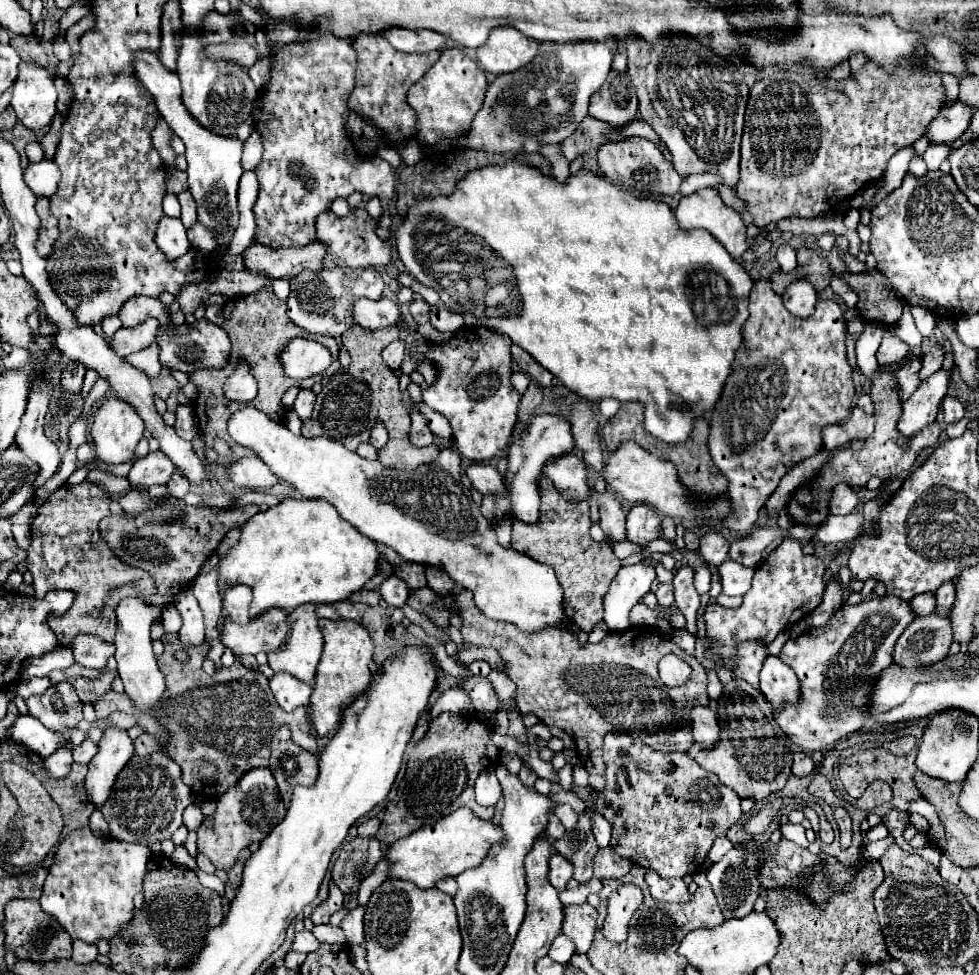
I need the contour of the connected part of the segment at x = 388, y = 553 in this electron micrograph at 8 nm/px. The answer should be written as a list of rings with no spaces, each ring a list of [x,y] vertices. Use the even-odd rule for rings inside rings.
[[[383,547],[383,557],[393,565],[395,575],[401,577],[401,579],[409,585],[409,589],[419,589],[419,587],[425,587],[425,585],[427,585],[423,565],[403,561],[403,559],[401,559],[393,549],[389,549],[389,547]]]

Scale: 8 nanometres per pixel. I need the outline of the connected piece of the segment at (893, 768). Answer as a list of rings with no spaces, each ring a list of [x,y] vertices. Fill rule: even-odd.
[[[877,747],[877,749],[865,749],[865,751],[855,751],[853,755],[849,755],[847,759],[843,759],[843,763],[839,765],[839,779],[843,781],[845,785],[845,791],[849,793],[849,797],[853,799],[859,799],[863,795],[863,791],[867,789],[869,781],[875,781],[875,779],[883,779],[889,783],[889,787],[893,789],[893,799],[889,803],[883,805],[881,813],[879,815],[885,815],[889,809],[899,809],[899,811],[907,811],[907,805],[909,801],[913,799],[919,799],[917,797],[917,787],[913,785],[913,773],[915,773],[915,751],[907,757],[895,757],[893,753],[889,753],[887,749],[883,747]],[[895,789],[903,791],[899,795],[895,795]]]

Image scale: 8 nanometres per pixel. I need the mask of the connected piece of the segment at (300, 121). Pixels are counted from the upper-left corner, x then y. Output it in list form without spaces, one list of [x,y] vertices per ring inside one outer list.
[[[321,37],[317,45],[287,43],[273,49],[271,55],[271,79],[253,101],[253,125],[263,141],[263,159],[255,167],[259,179],[259,197],[253,205],[257,233],[255,241],[279,249],[279,247],[305,247],[315,241],[315,219],[327,211],[337,197],[349,197],[353,191],[377,195],[383,203],[385,229],[391,227],[391,201],[393,193],[393,167],[379,157],[361,155],[351,143],[345,123],[349,109],[345,109],[345,97],[353,89],[355,77],[355,49],[351,41],[337,37]]]

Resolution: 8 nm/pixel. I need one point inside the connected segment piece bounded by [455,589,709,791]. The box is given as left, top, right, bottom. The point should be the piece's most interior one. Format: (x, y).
(613, 686)

